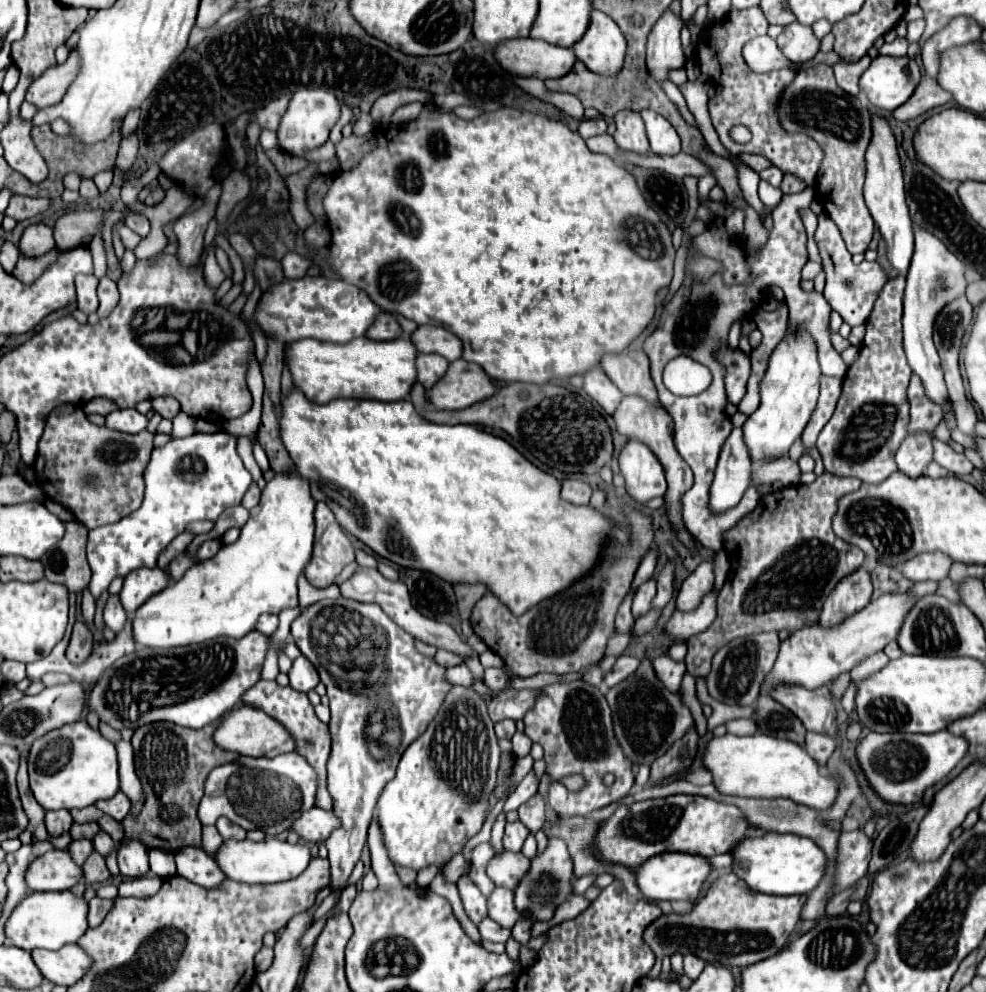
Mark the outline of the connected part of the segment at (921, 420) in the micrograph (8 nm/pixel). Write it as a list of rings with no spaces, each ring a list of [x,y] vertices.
[[[917,375],[911,377],[911,385],[909,385],[907,395],[909,395],[909,403],[911,403],[909,433],[915,433],[915,431],[933,433],[937,423],[943,417],[943,409],[925,395],[925,387]]]

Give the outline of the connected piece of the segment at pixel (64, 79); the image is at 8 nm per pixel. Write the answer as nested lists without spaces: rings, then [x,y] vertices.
[[[71,51],[69,59],[63,65],[51,67],[49,71],[45,71],[45,75],[41,75],[37,81],[31,83],[31,87],[27,89],[27,101],[37,105],[39,109],[59,103],[67,87],[75,81],[79,69],[81,69],[79,53]]]

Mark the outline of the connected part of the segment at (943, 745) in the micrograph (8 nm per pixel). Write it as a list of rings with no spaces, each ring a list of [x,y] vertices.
[[[947,729],[931,735],[915,733],[869,733],[855,747],[857,763],[869,783],[869,787],[885,801],[893,805],[919,803],[923,791],[941,781],[959,759],[965,755],[967,743],[961,737],[951,735]]]

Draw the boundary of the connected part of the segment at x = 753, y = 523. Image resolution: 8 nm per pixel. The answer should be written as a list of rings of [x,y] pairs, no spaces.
[[[831,473],[819,475],[811,485],[791,485],[779,491],[773,491],[769,495],[763,495],[757,503],[757,507],[745,515],[745,519],[739,519],[731,529],[727,529],[723,537],[723,549],[729,555],[729,575],[725,579],[725,585],[717,597],[717,619],[701,633],[693,635],[687,641],[689,653],[685,657],[687,671],[695,677],[707,677],[711,671],[711,659],[713,655],[727,645],[729,641],[753,635],[761,631],[795,631],[801,629],[805,623],[813,623],[821,607],[833,591],[833,587],[849,573],[853,573],[857,567],[863,565],[863,551],[859,547],[853,547],[851,543],[845,543],[839,539],[831,529],[831,517],[837,511],[837,499],[853,493],[861,487],[861,481],[855,477],[837,477]]]

